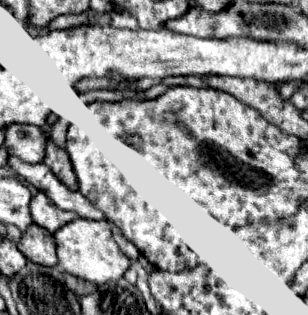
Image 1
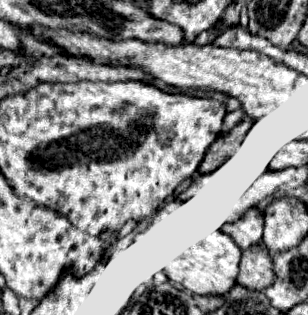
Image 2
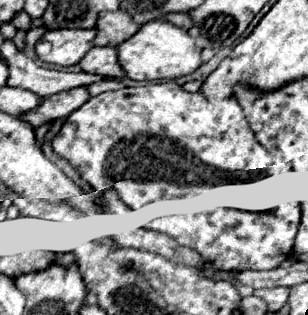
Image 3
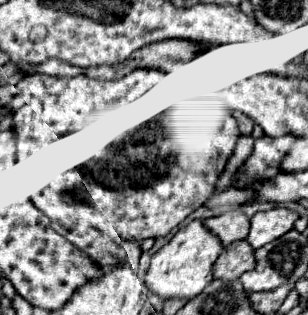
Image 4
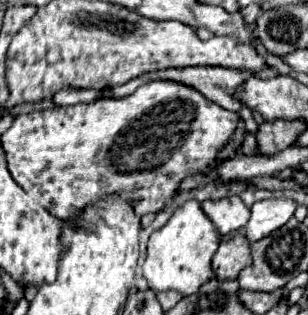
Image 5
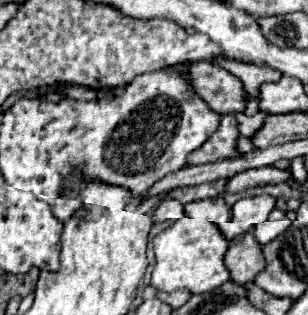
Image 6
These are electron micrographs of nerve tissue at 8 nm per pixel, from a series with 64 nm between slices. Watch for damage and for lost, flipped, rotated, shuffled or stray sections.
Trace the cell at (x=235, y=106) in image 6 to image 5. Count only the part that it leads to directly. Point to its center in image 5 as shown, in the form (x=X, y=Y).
(x=219, y=85)

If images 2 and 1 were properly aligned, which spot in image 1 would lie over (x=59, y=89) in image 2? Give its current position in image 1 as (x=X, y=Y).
(x=246, y=113)

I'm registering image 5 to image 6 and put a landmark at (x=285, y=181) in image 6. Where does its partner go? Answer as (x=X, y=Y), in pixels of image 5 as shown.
(x=302, y=187)

